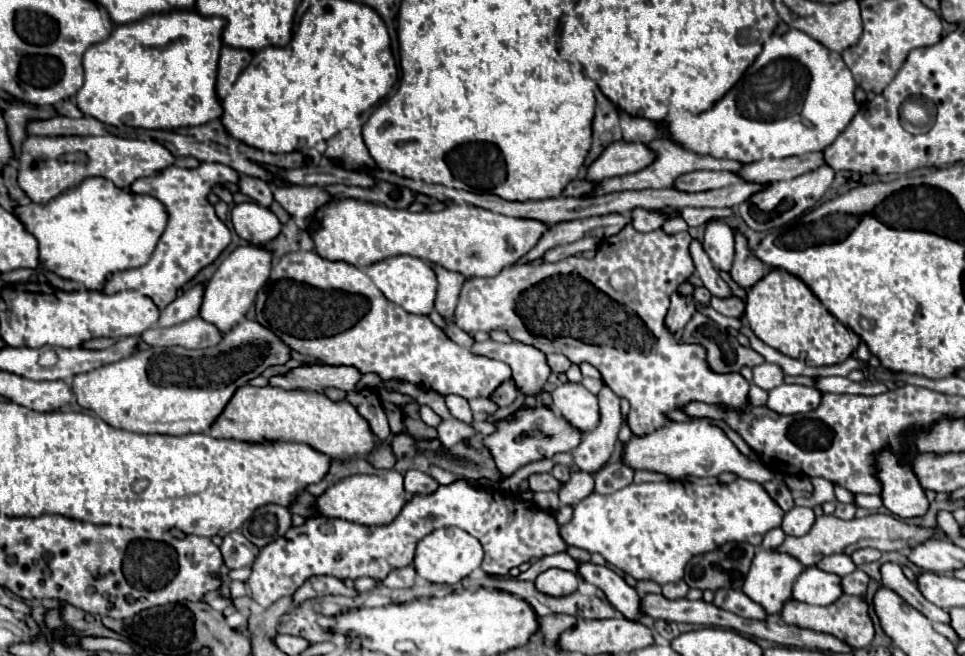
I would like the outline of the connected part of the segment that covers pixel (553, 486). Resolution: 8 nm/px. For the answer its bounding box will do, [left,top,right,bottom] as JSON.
[528,474,560,492]

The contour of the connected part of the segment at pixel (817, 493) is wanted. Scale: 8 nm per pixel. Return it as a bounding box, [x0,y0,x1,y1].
[812,478,836,506]

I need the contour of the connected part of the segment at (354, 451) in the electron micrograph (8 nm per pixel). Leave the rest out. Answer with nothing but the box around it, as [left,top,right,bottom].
[208,386,376,458]

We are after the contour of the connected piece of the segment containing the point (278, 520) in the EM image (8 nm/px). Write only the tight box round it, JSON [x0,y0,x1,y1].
[242,504,292,548]

